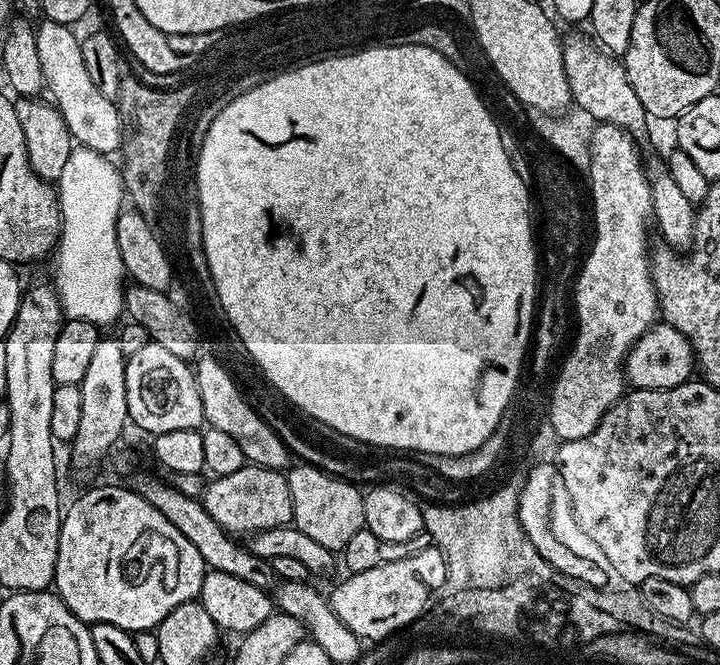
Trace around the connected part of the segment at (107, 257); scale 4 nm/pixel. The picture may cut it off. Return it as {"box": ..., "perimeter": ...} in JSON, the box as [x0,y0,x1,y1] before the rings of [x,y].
{"box":[54,147,126,326],"perimeter":[[[73,147],[66,167],[58,181],[60,201],[60,238],[55,249],[56,280],[54,291],[63,315],[69,320],[85,320],[97,326],[112,324],[125,315],[126,273],[122,254],[118,250],[118,214],[125,207],[126,193],[121,169],[111,164],[109,157],[98,150]]]}

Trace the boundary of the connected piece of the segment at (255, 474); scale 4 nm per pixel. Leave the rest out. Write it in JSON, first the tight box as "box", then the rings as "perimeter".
{"box":[202,463,293,538],"perimeter":[[[251,463],[242,470],[234,470],[234,474],[209,479],[202,493],[202,503],[210,518],[214,518],[214,522],[218,522],[224,532],[236,538],[293,523],[287,475],[283,471],[260,468]]]}

